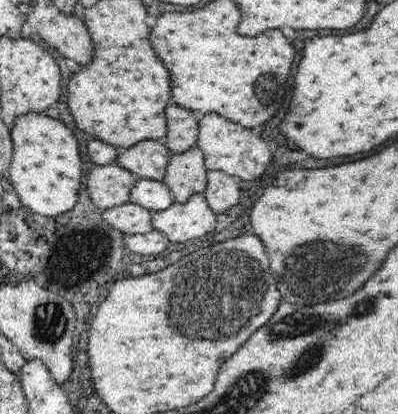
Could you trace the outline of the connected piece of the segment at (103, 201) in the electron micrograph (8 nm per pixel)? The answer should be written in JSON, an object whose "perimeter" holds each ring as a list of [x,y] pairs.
{"perimeter":[[[117,164],[98,165],[88,173],[86,187],[91,201],[104,211],[130,202],[130,191],[139,180]]]}

